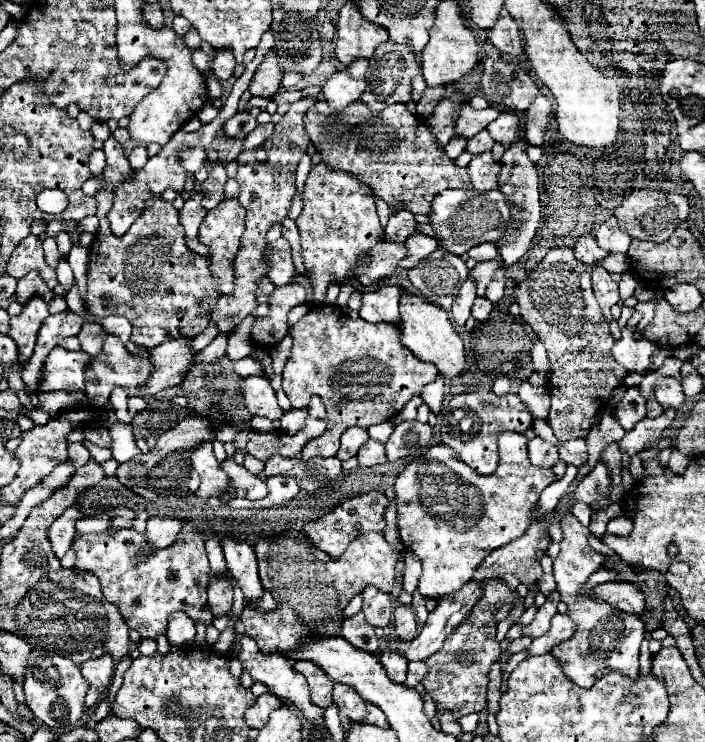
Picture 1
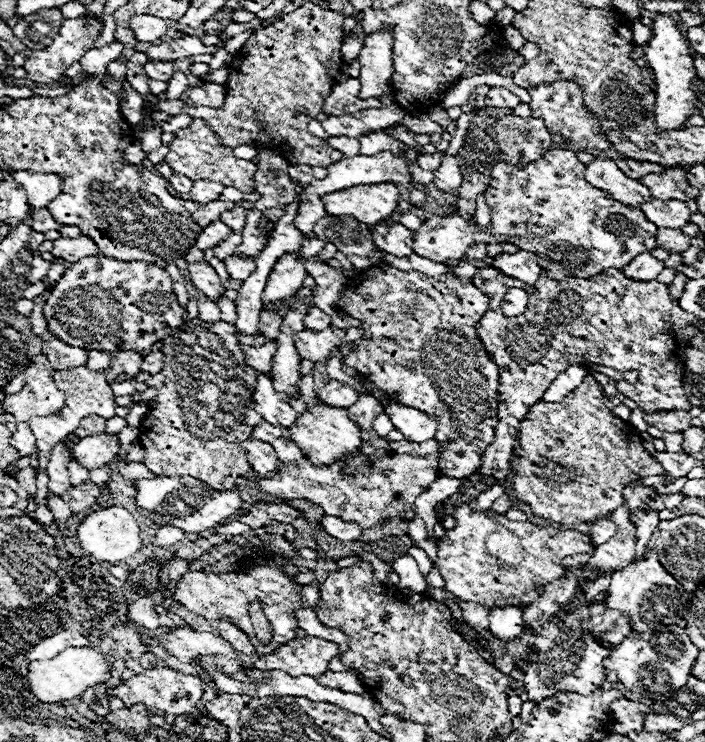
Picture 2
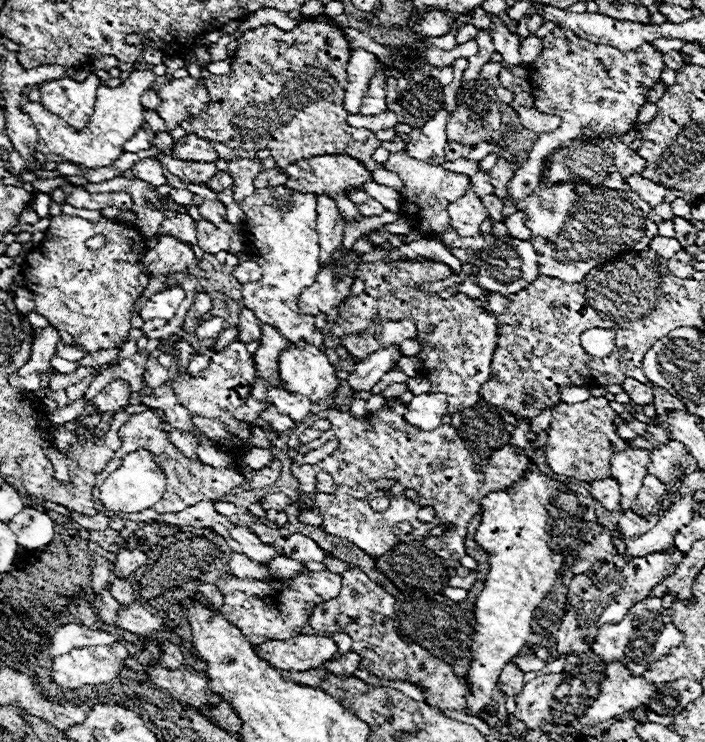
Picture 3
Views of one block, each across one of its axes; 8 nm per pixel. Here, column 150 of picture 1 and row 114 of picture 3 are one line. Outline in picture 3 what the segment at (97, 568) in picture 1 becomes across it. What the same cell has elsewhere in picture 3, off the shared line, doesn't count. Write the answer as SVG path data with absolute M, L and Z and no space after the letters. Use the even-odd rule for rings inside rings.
M554 28L546 38L542 38L540 56L528 64L528 80L536 108L544 114L560 116L562 122L554 132L538 136L530 158L514 172L510 182L512 200L524 200L538 188L544 158L564 142L576 138L620 136L632 130L632 122L636 120L642 104L646 104L648 90L660 80L662 70L662 52L648 42L644 42L638 50L622 52L608 44L586 42L564 28Z

